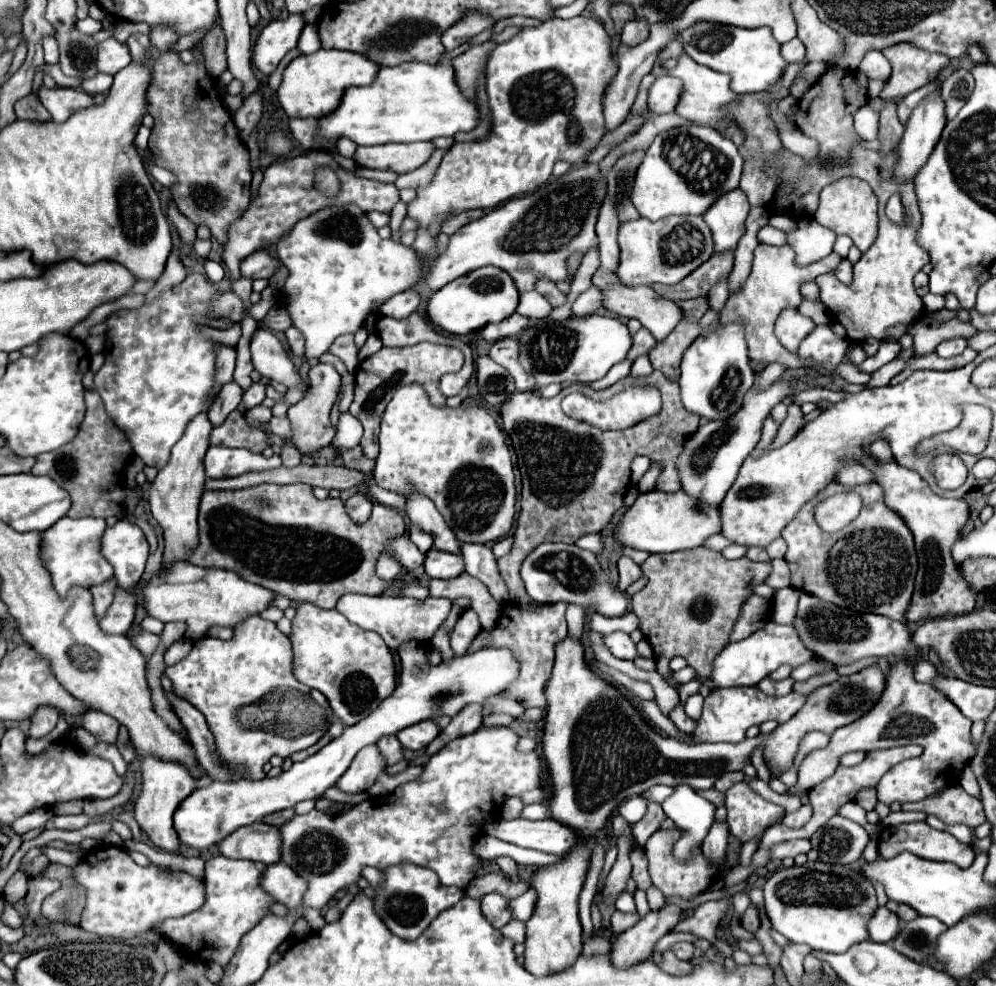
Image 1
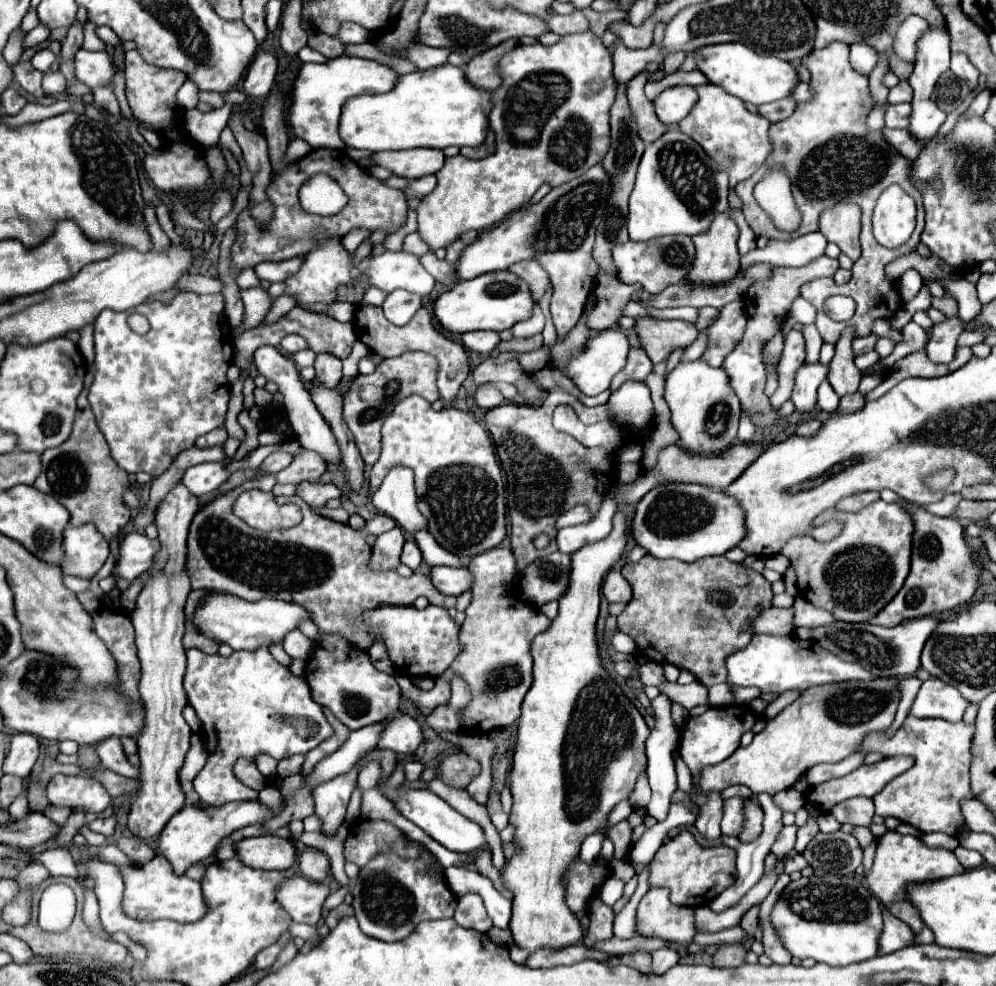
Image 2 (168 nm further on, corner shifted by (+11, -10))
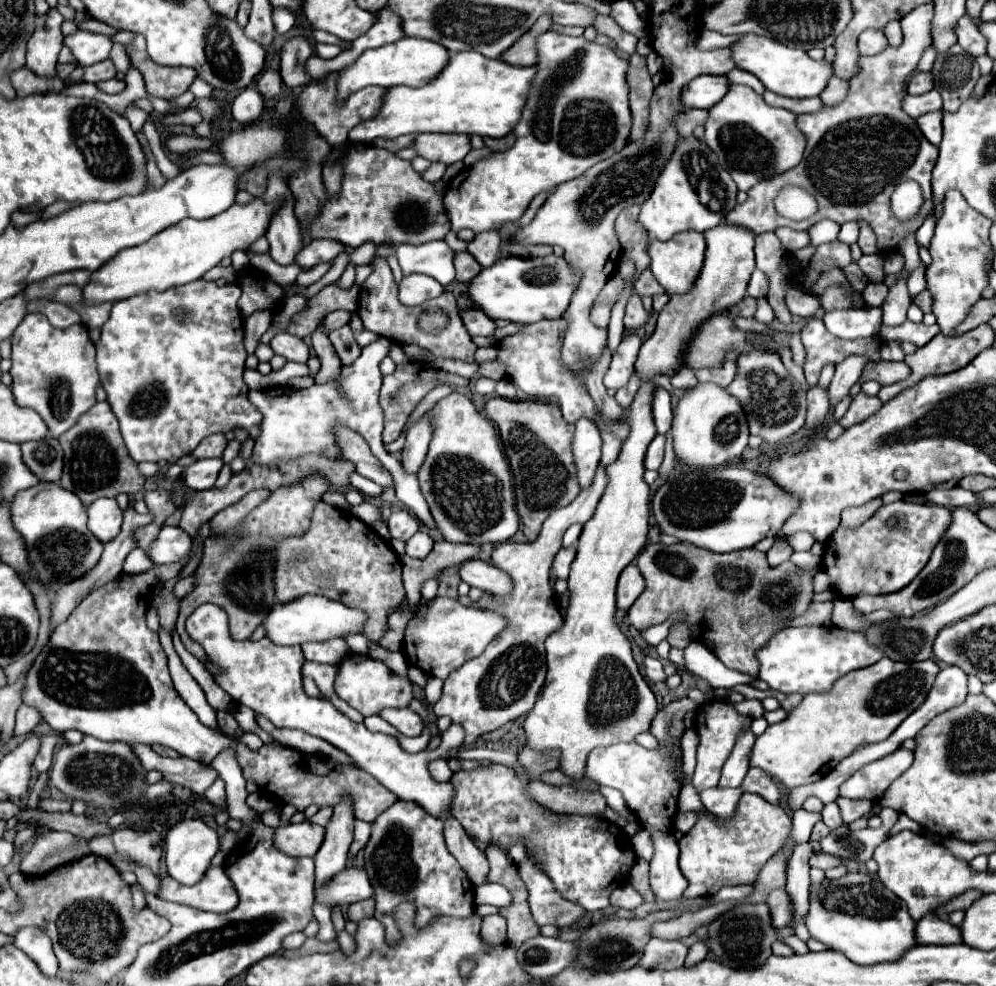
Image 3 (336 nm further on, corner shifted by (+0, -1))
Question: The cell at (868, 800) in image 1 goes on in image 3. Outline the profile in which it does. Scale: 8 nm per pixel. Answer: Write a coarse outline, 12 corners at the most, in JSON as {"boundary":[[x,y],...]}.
{"boundary":[[839,797],[845,823],[871,813],[875,803],[869,799]]}

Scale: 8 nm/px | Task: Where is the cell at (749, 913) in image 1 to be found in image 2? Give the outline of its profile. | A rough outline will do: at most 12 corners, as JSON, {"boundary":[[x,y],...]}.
{"boundary":[[758,906],[750,908],[740,926],[754,938],[758,930]]}

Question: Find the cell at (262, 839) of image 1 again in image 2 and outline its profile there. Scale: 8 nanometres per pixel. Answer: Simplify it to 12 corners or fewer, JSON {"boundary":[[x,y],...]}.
{"boundary":[[274,834],[236,844],[250,868],[288,870],[298,860],[292,840]]}

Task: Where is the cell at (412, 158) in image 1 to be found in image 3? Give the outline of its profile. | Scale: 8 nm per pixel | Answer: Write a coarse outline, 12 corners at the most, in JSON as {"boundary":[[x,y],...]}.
{"boundary":[[421,133],[413,149],[427,161],[463,161],[469,135]]}

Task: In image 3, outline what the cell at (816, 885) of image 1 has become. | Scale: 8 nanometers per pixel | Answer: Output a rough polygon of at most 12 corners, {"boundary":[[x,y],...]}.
{"boundary":[[875,873],[811,885],[809,935],[859,965],[915,945]]}

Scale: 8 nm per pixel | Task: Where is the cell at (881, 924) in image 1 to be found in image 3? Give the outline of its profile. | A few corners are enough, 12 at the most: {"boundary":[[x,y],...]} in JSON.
{"boundary":[[929,913],[917,921],[917,943],[959,943],[959,927]]}

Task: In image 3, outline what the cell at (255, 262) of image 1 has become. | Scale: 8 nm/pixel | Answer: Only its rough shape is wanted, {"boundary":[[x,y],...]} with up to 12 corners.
{"boundary":[[317,239],[305,245],[295,263],[311,269],[333,261],[343,243]]}

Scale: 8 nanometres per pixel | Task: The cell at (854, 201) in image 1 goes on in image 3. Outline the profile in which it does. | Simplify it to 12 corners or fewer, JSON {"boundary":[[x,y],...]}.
{"boundary":[[859,221],[859,241],[863,255],[877,253],[875,233]]}

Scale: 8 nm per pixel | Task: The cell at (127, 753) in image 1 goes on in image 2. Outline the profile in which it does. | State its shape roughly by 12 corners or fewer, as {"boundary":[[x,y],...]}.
{"boundary":[[122,740],[128,760],[138,766],[138,744],[136,740]]}

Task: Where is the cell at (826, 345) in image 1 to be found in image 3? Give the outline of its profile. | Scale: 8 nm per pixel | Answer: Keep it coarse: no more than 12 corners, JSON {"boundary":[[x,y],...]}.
{"boundary":[[827,389],[807,391],[807,427],[817,427],[829,413]]}

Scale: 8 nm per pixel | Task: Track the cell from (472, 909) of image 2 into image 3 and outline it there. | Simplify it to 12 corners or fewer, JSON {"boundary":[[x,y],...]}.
{"boundary":[[447,819],[445,841],[473,885],[485,885],[489,863],[461,827]]}

